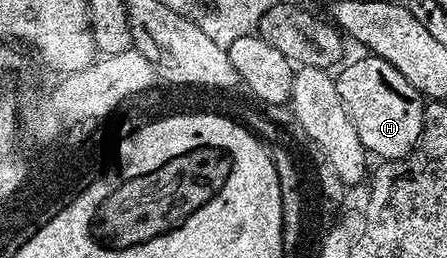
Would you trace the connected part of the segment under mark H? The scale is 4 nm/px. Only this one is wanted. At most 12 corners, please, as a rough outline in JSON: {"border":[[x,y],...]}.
{"border":[[372,54],[336,73],[366,153],[417,145],[421,93]]}

